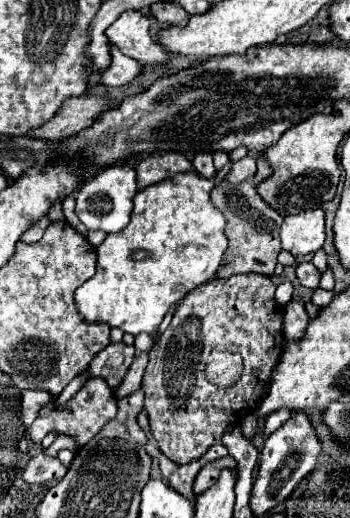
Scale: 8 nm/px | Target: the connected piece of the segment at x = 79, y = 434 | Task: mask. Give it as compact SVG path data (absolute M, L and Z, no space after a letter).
M95 376L95 378L89 378L83 384L83 388L73 398L69 398L65 402L63 408L57 408L55 398L49 404L45 404L39 412L39 418L27 430L29 430L33 444L41 444L41 440L49 432L57 432L57 434L63 434L63 436L71 436L75 440L77 448L83 448L103 428L103 424L109 422L115 414L117 414L117 406L115 406L115 400L113 400L113 390L109 388L109 384L103 378Z

